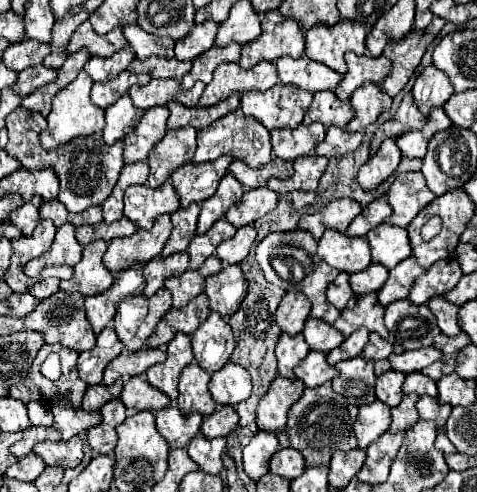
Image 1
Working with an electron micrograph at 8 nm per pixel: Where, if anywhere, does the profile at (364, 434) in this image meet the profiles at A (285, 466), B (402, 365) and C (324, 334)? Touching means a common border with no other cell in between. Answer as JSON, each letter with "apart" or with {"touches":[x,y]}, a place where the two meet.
{"A":"apart","B":"apart","C":"apart"}

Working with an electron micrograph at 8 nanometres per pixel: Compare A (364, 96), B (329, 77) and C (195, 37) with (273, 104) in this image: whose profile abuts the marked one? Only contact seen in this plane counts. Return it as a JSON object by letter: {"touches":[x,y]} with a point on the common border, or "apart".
{"A":"apart","B":{"touches":[297,87]},"C":"apart"}

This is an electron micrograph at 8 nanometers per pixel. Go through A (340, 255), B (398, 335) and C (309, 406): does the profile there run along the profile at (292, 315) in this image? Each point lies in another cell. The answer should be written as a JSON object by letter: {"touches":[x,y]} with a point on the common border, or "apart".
{"A":"apart","B":"apart","C":"apart"}

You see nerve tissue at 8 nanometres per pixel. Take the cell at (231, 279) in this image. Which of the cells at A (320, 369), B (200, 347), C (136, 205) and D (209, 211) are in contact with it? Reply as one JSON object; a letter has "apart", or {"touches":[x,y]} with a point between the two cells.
{"A":"apart","B":{"touches":[218,313]},"C":"apart","D":"apart"}

